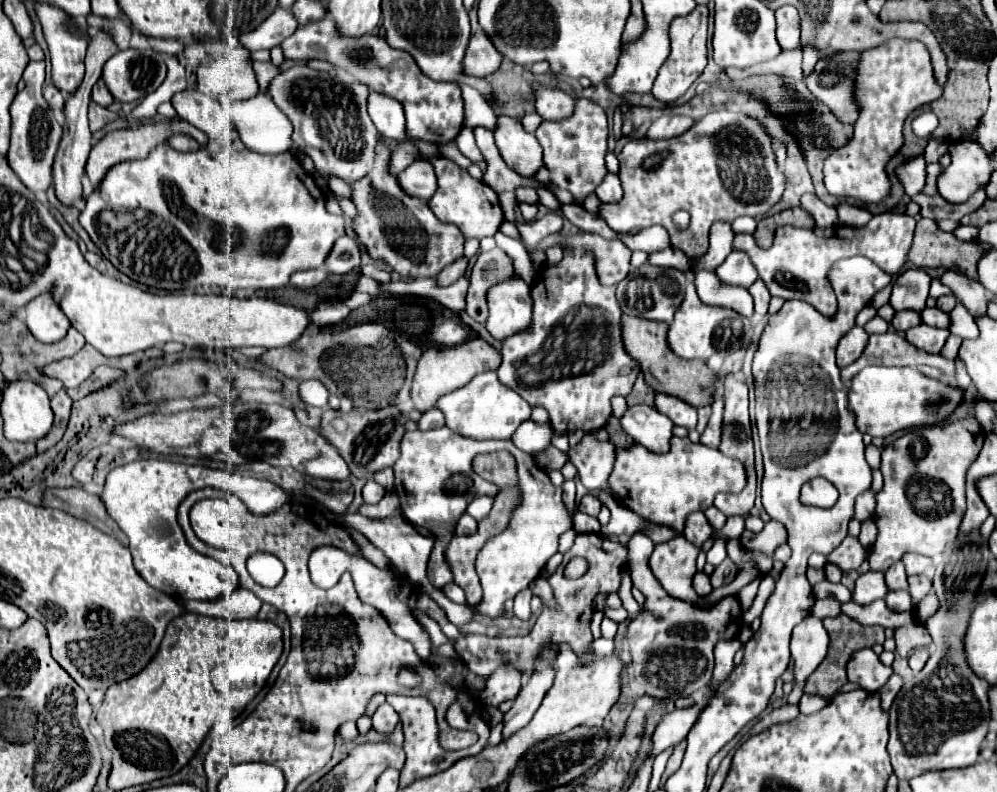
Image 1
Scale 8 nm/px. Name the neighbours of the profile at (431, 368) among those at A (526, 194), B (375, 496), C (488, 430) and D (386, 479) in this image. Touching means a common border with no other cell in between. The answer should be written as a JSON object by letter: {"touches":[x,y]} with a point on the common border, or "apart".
{"A":"apart","B":"apart","C":{"touches":[463,386]},"D":"apart"}

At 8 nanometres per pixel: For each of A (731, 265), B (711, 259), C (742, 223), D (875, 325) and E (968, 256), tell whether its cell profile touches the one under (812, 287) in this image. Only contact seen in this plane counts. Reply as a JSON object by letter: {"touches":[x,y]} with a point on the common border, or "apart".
{"A":{"touches":[749,260]},"B":{"touches":[732,242]},"C":{"touches":[744,233]},"D":"apart","E":{"touches":[911,242]}}

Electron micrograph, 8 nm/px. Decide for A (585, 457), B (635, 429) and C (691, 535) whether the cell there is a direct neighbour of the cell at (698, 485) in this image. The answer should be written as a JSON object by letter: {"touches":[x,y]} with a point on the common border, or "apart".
{"A":{"touches":[612,465]},"B":{"touches":[652,451]},"C":{"touches":[686,519]}}

